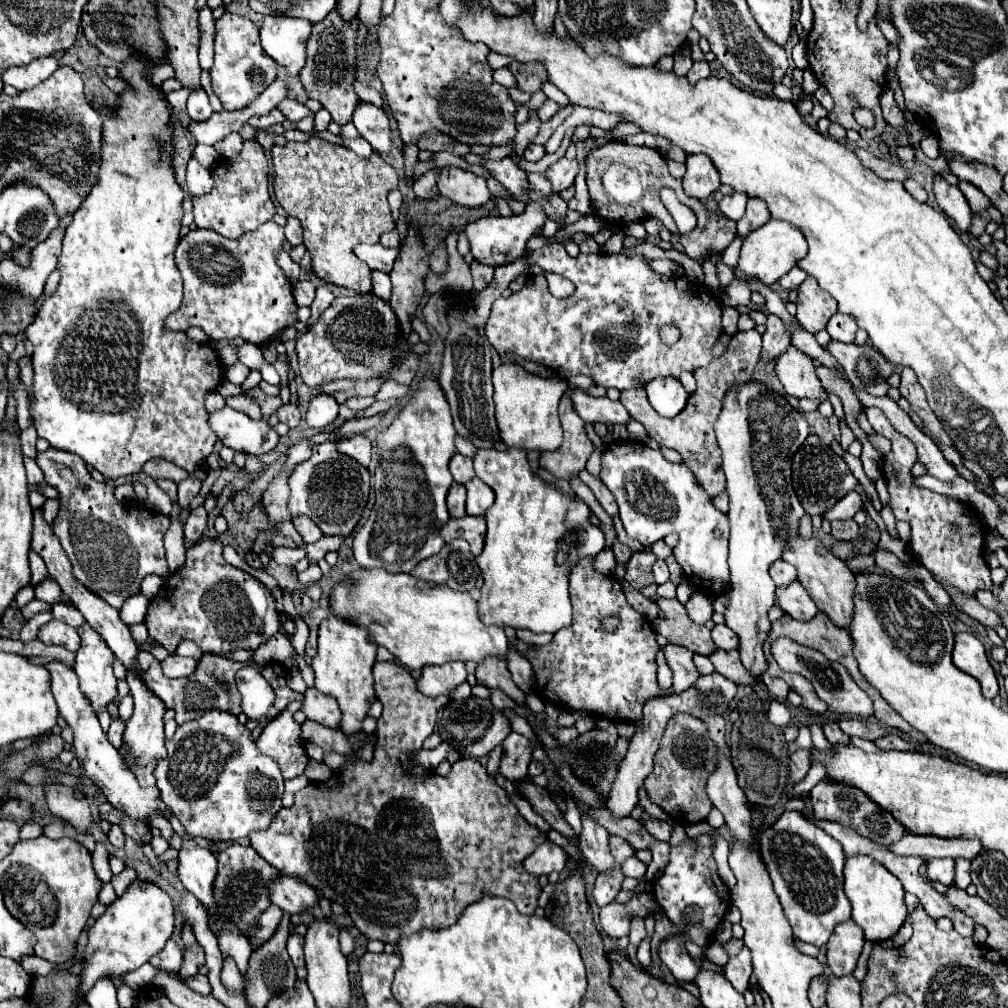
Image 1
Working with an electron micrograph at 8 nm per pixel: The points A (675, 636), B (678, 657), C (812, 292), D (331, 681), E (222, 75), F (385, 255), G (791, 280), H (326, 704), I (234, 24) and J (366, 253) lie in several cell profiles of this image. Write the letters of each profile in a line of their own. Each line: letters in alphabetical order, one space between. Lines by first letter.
A
B
C
D
E I
F J
G
H

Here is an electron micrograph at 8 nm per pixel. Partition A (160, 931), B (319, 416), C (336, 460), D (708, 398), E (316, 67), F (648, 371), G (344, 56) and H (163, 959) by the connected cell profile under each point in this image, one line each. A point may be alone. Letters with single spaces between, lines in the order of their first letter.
A
B
C
D
E G
F
H

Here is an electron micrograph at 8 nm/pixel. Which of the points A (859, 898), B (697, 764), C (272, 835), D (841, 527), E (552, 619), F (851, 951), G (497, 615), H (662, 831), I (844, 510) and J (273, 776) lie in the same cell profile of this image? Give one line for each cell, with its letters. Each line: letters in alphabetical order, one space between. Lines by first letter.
A
B
C
D
E G
F
H
I
J

